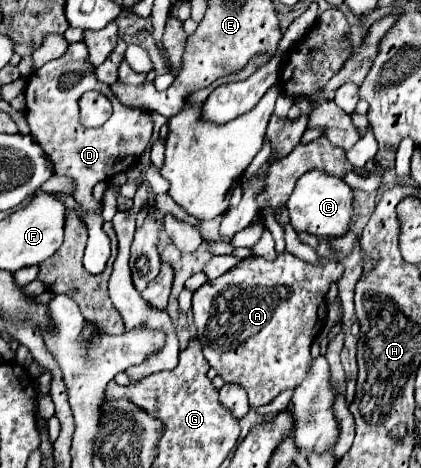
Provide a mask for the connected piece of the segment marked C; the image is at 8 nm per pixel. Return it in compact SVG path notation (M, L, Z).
M310 170L306 172L294 186L294 192L288 200L288 216L292 228L300 234L314 234L318 238L322 236L344 236L354 224L356 214L356 200L352 194L352 188L342 180L334 178L322 170Z

